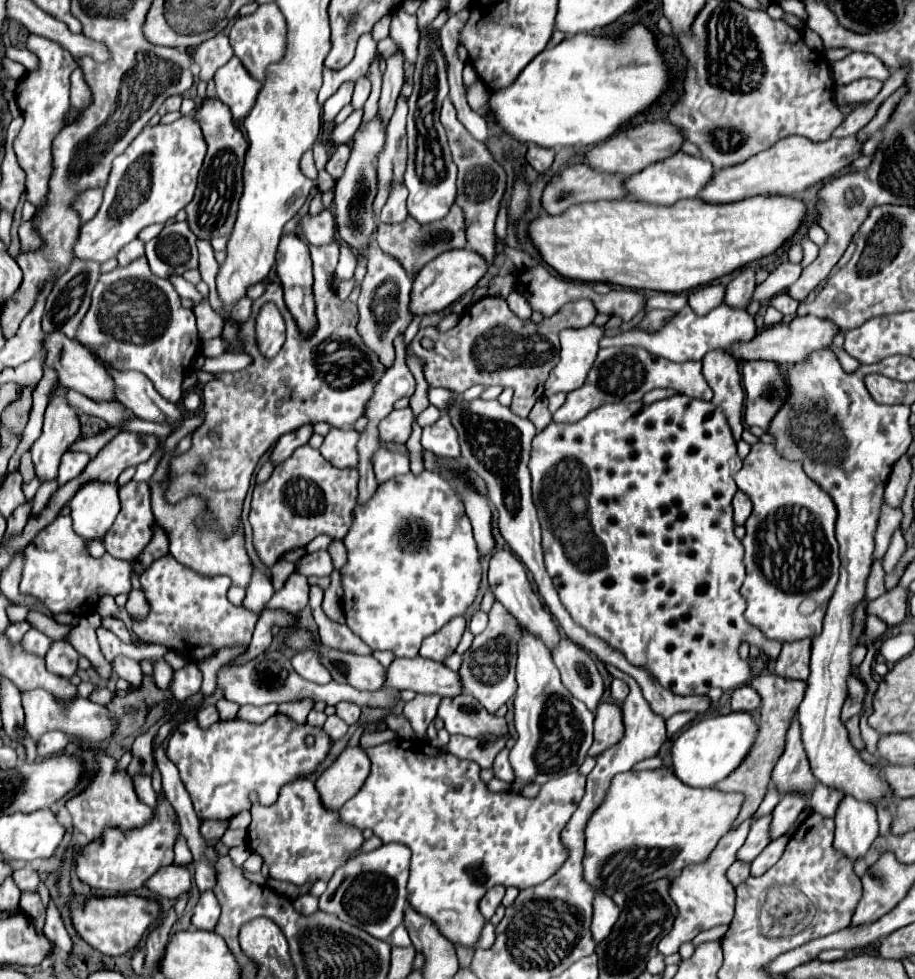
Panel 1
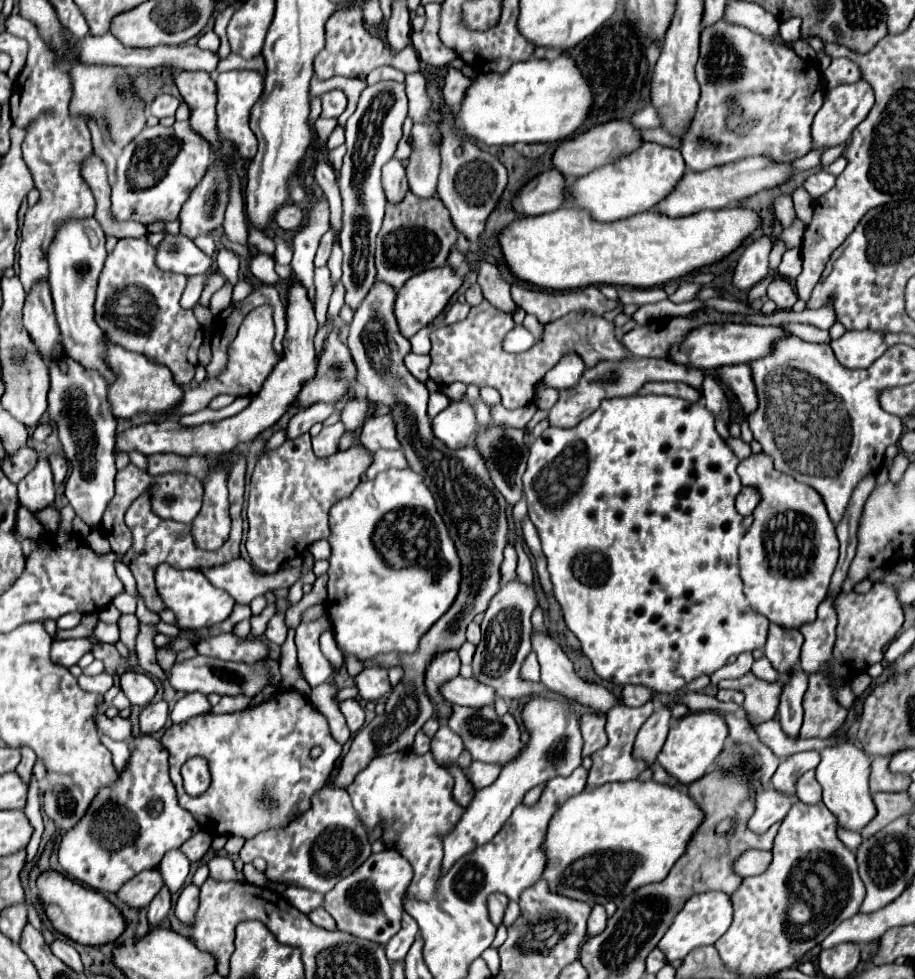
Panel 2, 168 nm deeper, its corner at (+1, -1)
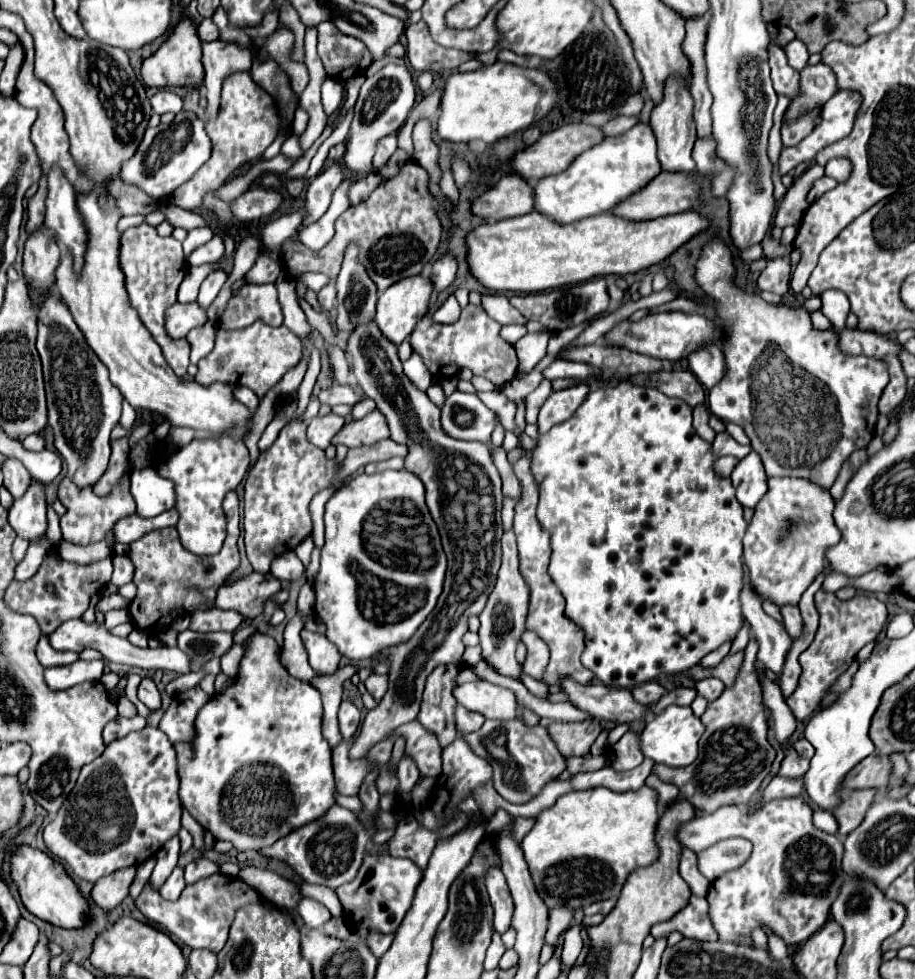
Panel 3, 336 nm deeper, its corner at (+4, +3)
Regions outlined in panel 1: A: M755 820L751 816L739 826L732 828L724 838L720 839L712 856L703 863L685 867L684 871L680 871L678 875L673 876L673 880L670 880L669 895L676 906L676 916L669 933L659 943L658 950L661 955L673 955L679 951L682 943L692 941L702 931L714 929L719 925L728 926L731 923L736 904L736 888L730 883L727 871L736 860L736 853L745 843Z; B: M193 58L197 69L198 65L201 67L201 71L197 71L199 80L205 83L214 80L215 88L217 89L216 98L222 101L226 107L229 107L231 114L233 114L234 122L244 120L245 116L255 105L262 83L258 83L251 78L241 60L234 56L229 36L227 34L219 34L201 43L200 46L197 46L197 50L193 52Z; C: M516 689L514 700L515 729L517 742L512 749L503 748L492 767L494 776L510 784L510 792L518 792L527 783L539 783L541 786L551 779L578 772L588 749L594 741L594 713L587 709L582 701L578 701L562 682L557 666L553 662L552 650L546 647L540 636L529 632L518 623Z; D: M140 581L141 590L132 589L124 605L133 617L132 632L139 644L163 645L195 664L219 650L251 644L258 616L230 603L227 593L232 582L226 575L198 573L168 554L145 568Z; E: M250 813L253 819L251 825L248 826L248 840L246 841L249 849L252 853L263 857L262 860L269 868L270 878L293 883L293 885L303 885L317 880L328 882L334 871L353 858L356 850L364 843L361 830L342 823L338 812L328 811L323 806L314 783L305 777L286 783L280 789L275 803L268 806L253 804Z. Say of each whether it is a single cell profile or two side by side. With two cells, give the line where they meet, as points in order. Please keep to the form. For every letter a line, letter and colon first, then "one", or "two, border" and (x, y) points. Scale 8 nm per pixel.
A: one
B: two, border (234, 56), (214, 73), (214, 79)
C: two, border (510, 749), (508, 758), (515, 775), (510, 784)
D: two, border (141, 590), (145, 598), (147, 611), (143, 616), (133, 619)
E: one

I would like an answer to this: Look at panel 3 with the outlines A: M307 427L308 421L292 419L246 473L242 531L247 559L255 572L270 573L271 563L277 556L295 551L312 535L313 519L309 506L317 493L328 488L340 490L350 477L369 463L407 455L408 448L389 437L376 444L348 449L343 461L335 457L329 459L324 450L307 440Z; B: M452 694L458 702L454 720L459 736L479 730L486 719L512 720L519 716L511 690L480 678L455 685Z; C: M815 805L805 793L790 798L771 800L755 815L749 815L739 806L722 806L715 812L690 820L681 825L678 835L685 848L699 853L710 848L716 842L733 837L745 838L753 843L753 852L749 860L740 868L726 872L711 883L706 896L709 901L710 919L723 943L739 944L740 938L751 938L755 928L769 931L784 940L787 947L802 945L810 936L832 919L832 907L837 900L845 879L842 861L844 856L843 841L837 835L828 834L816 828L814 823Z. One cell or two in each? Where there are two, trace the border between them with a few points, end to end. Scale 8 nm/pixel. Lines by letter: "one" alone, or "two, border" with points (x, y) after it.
A: one
B: two, border (458, 705), (463, 705), (469, 710), (479, 711), (486, 718)
C: one

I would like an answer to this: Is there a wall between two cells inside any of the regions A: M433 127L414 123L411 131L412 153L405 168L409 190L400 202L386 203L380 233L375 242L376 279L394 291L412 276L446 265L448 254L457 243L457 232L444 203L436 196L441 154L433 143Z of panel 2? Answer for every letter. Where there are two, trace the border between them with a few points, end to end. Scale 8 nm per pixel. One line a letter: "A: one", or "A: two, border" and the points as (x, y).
A: two, border (409, 190), (415, 195), (422, 197), (435, 196)

